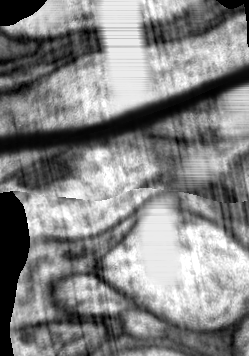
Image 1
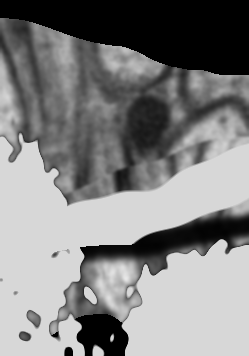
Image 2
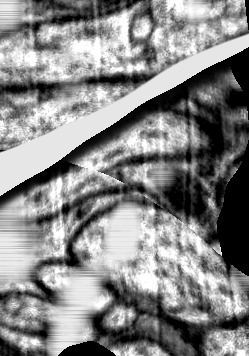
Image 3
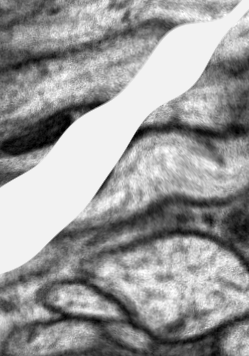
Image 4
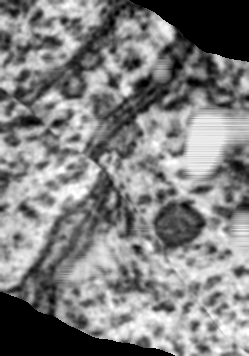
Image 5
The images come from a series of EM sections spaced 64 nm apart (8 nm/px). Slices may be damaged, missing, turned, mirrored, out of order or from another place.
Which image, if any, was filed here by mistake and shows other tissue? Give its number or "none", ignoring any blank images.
5

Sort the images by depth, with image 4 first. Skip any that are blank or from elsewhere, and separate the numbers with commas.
4, 3, 2, 1

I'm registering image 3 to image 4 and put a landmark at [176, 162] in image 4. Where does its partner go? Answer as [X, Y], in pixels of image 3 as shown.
[138, 132]

